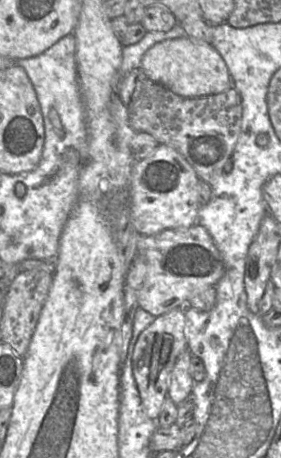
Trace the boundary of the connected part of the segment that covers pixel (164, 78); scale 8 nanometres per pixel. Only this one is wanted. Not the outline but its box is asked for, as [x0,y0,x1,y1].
[140,36,232,98]

